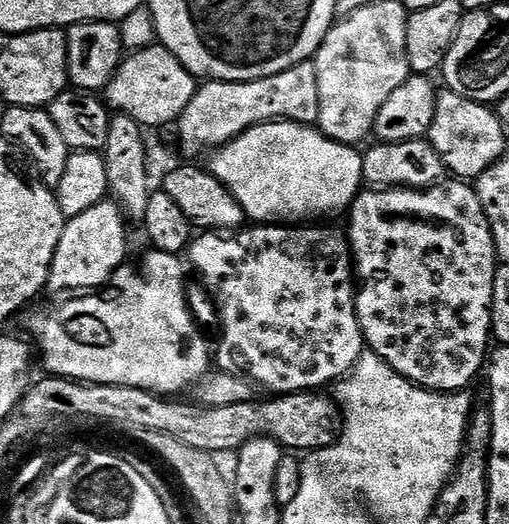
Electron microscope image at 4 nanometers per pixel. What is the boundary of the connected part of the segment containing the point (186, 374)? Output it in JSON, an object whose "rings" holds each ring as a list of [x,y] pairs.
{"rings":[[[154,250],[148,253],[139,264],[139,272],[130,266],[118,268],[115,272],[114,283],[123,284],[123,292],[108,287],[102,293],[103,300],[99,294],[76,295],[71,298],[76,300],[53,309],[44,320],[36,322],[35,332],[39,335],[43,364],[50,375],[82,380],[85,384],[137,386],[160,394],[183,394],[187,387],[188,391],[207,375],[213,364],[213,348],[211,352],[187,305],[187,292],[183,289],[182,259]]]}

